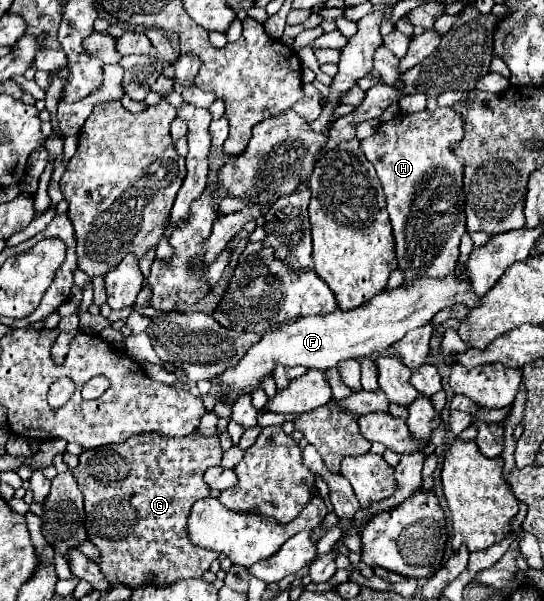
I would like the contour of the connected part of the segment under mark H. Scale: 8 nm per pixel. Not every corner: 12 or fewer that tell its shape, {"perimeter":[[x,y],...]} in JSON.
{"perimeter":[[454,108],[398,114],[360,142],[404,280],[460,258]]}

